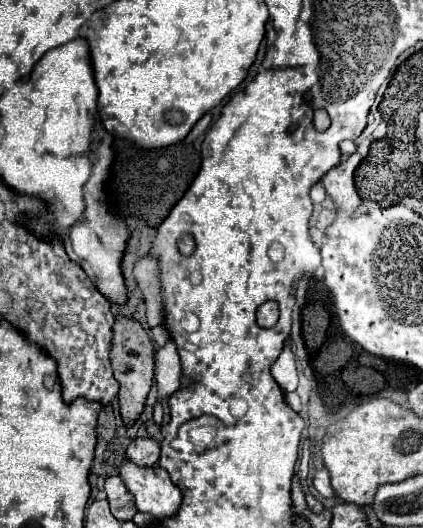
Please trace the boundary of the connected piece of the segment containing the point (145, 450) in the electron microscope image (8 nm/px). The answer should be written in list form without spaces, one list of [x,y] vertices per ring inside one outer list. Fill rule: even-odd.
[[[135,438],[127,446],[127,458],[137,466],[153,466],[159,460],[159,444],[151,438]]]

